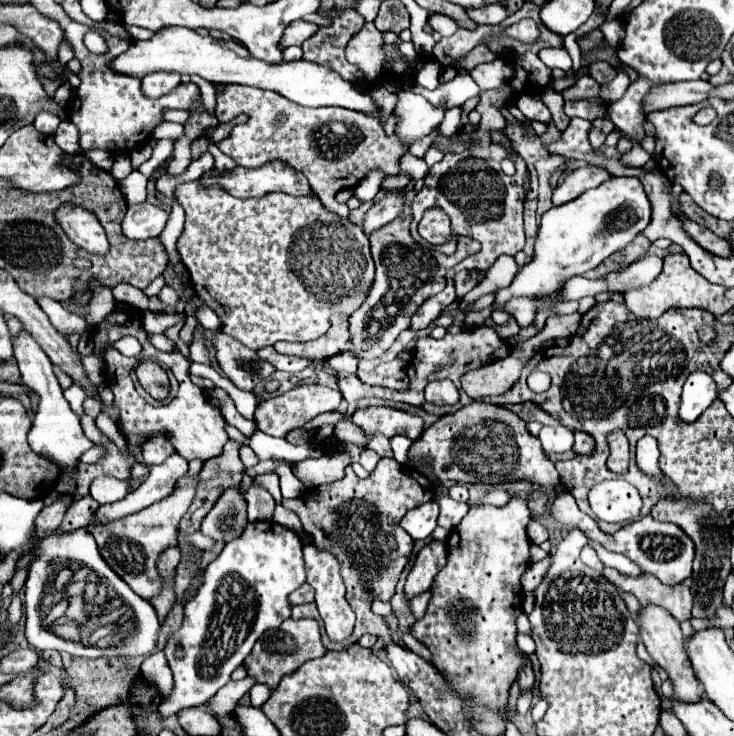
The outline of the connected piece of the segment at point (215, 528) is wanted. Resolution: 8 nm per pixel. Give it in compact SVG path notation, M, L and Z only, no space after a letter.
M228 487L222 491L222 495L216 499L210 513L202 519L200 533L212 537L214 541L232 541L244 533L244 527L248 525L246 515L248 503L244 499L244 491L240 487Z

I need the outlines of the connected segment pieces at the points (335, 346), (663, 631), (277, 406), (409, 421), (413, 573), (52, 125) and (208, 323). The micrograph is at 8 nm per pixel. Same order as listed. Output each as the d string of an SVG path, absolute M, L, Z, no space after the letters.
M332 315L332 327L326 335L308 341L308 343L291 343L279 341L274 348L283 355L306 357L306 359L326 359L336 353L350 349L348 337L348 315Z
M640 607L638 615L636 615L636 623L640 627L638 635L640 635L642 643L646 645L648 653L660 667L664 667L668 671L670 679L674 681L674 697L680 701L698 701L704 695L704 691L702 691L700 683L696 681L696 677L690 669L690 663L688 663L688 657L682 649L684 635L682 635L680 623L676 623L676 619L672 619L672 615L668 615L668 611L664 611L662 607Z
M296 385L294 389L286 391L284 395L272 397L272 399L266 399L264 403L260 403L254 413L254 419L260 427L260 431L264 431L272 437L286 437L292 429L302 427L316 415L326 413L326 411L336 411L340 407L340 403L342 403L342 393L338 389L330 389L324 385Z
M392 407L356 409L350 419L366 433L384 433L388 439L394 435L408 435L414 441L424 429L420 415L410 415Z
M430 541L424 545L406 577L404 583L404 601L418 597L420 593L432 587L436 573L446 563L446 543L444 541Z
M42 111L42 113L38 113L38 115L36 115L34 127L36 127L40 133L44 133L44 135L52 135L52 133L56 131L58 123L60 123L60 117L56 117L56 115L52 115L52 113Z
M202 307L196 317L198 317L198 321L200 321L208 331L218 331L218 329L220 329L220 319L218 319L218 315L216 315L210 307Z

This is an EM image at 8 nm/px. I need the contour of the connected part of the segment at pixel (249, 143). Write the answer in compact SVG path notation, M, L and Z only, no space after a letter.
M248 85L226 87L216 99L216 113L220 113L220 107L222 113L248 115L248 123L234 125L230 137L216 143L224 155L232 157L236 165L242 167L260 167L270 159L286 161L290 167L306 175L324 209L344 219L348 219L350 209L344 203L338 203L334 195L340 189L352 189L374 167L388 175L396 175L398 159L406 153L404 147L398 147L394 135L388 137L384 133L378 119L344 107L300 107L290 99L284 99L284 95L276 95L276 91Z

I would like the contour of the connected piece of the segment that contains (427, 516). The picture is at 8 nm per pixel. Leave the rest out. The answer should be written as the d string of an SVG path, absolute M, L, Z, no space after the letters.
M434 501L424 503L404 515L400 525L412 535L412 539L426 539L436 529L438 505Z

